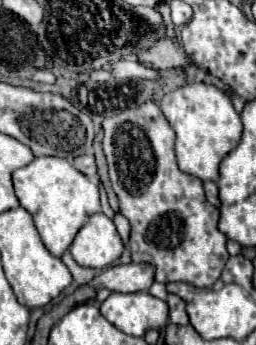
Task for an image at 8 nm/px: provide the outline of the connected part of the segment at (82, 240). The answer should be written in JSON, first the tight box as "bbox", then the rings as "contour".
{"bbox":[70,212,124,270],"contour":[[[96,212],[76,234],[70,252],[80,266],[102,270],[120,258],[124,246],[114,222],[106,214]]]}

